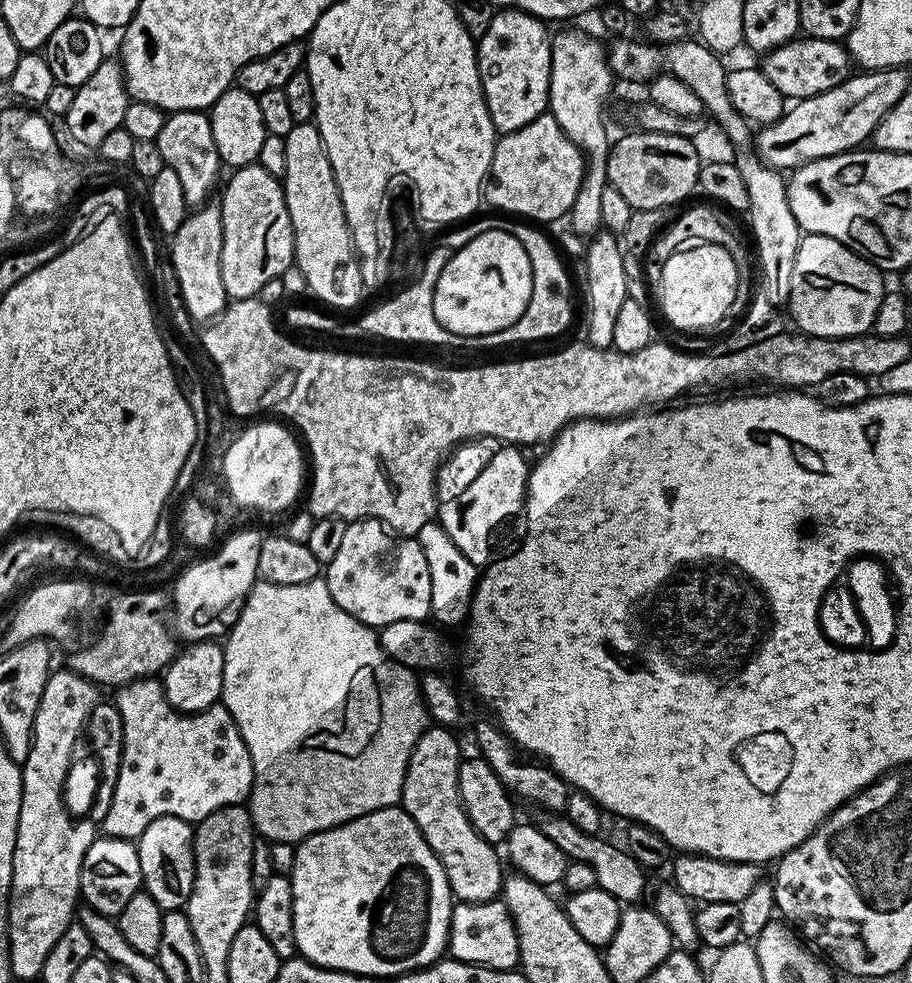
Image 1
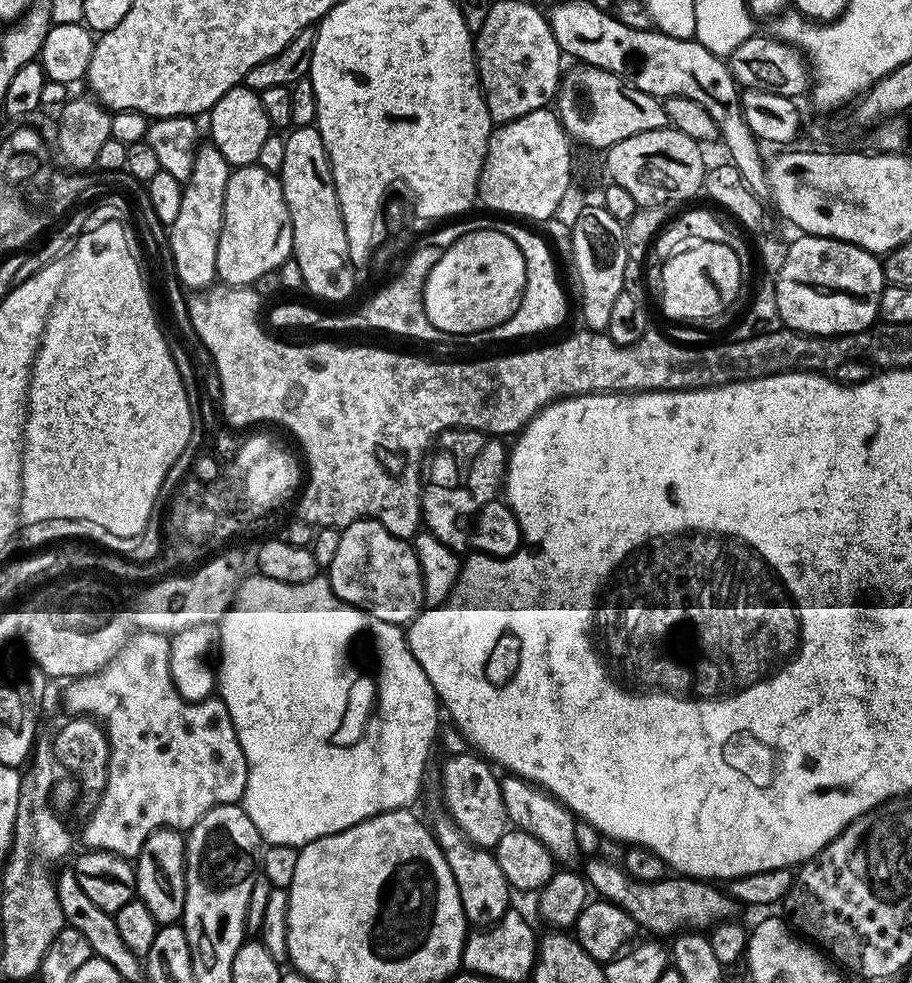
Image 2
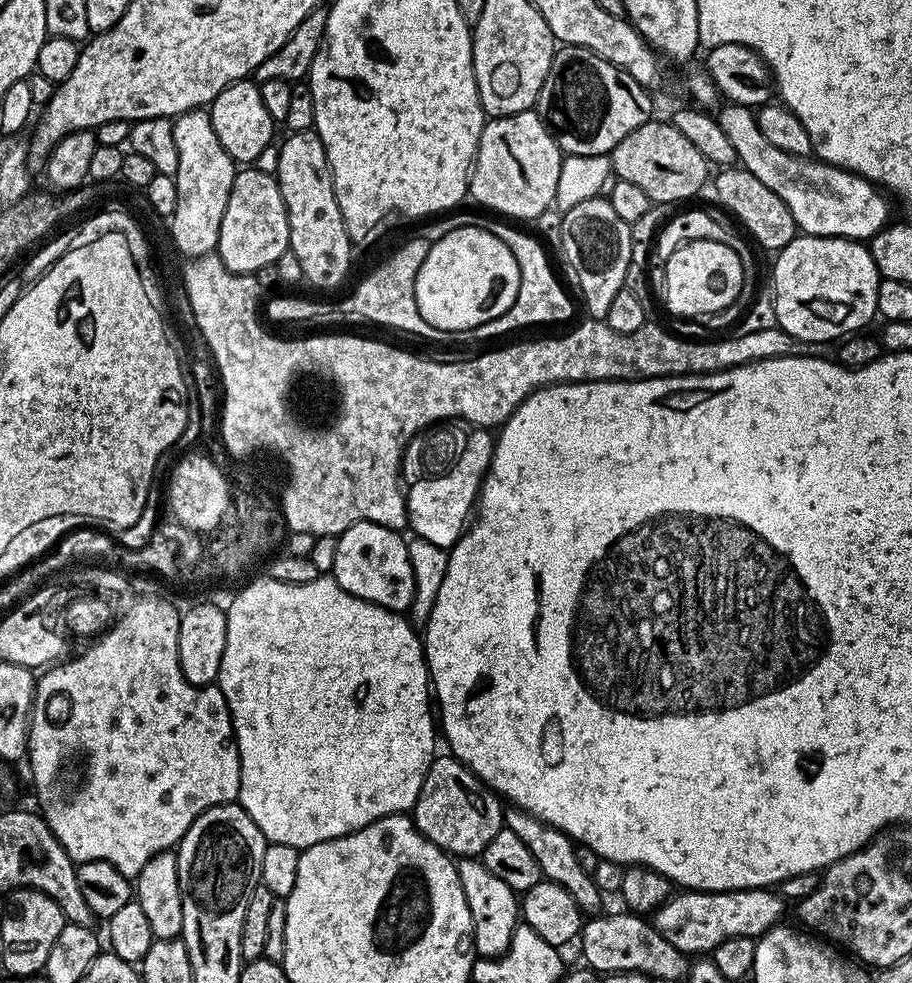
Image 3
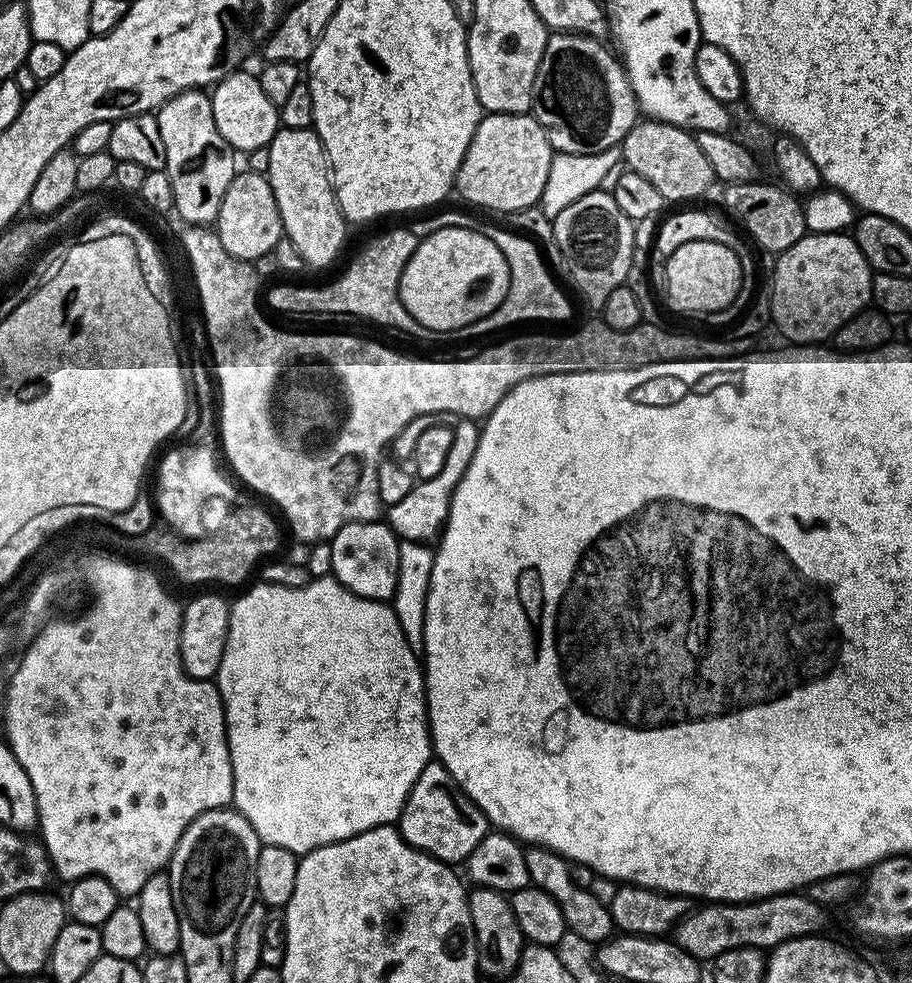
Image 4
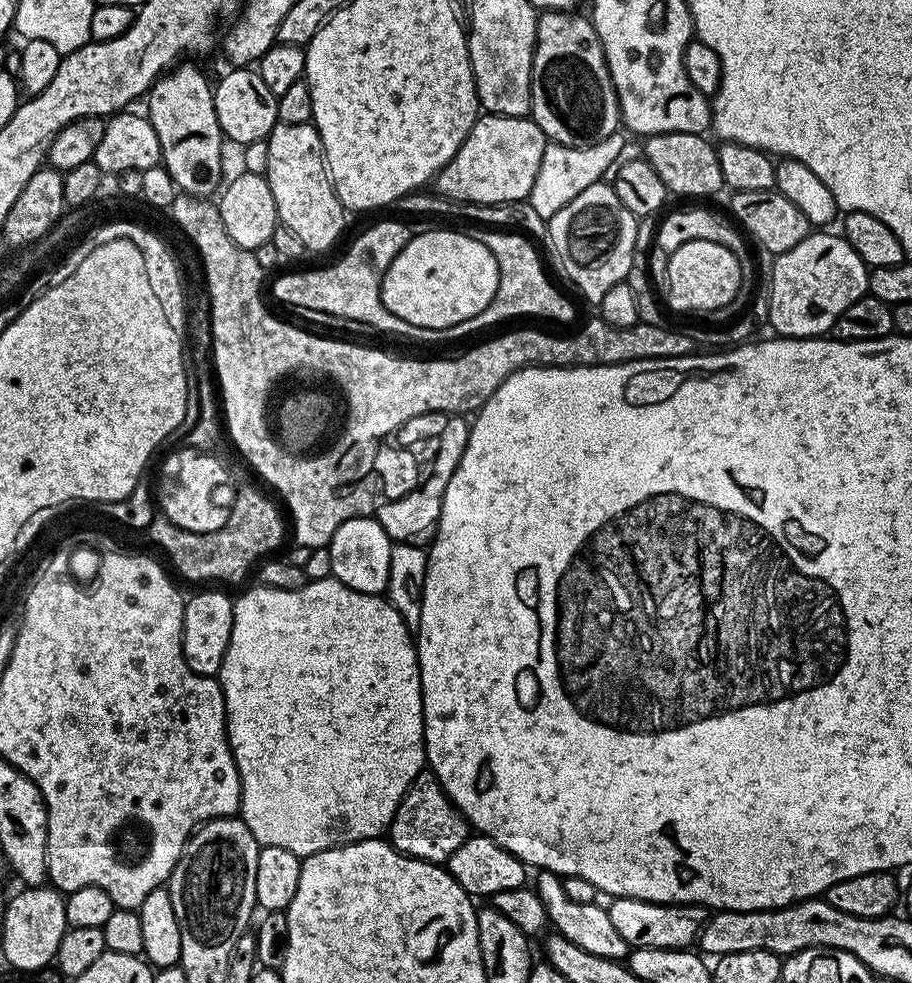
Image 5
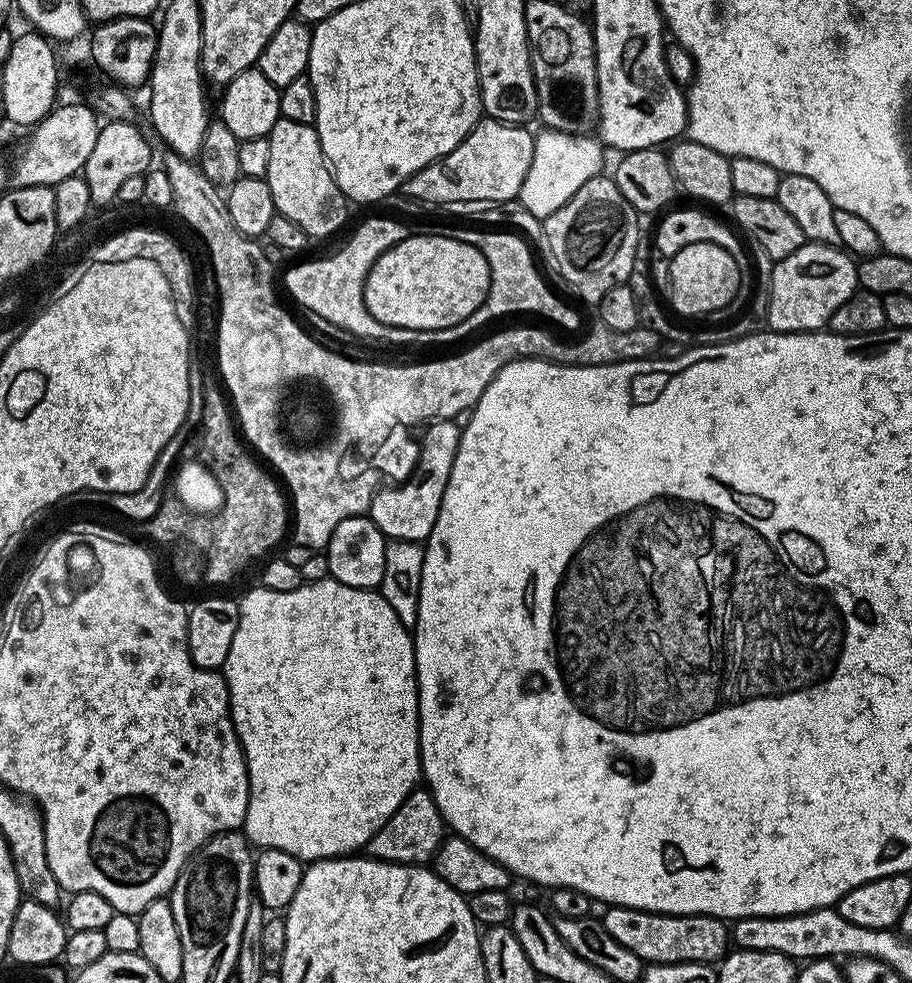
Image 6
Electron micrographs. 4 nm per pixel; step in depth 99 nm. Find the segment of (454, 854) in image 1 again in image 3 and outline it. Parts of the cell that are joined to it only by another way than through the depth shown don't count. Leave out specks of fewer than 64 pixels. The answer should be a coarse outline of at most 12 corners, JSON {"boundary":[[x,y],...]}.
{"boundary":[[483,859],[456,865],[480,958],[501,956],[521,901]]}

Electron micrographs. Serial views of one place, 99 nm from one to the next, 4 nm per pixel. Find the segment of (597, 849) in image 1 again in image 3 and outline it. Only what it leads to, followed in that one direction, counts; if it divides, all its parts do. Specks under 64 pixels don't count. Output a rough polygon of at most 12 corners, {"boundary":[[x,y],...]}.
{"boundary":[[766,888],[680,890],[651,913],[689,958],[777,927]]}

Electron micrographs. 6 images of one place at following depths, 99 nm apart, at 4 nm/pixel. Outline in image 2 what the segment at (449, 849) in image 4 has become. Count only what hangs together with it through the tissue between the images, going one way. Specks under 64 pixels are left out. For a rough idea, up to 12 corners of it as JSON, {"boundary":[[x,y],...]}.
{"boundary":[[468,752],[440,772],[443,811],[492,850],[510,828],[489,761]]}

